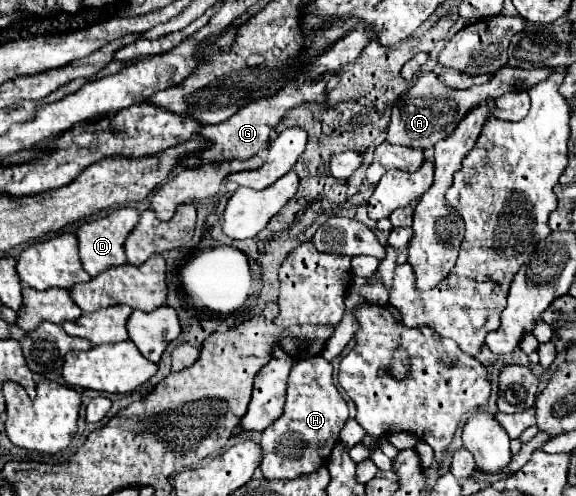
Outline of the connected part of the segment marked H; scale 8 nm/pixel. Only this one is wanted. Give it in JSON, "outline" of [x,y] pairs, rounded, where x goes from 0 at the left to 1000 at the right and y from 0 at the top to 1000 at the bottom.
{"outline":[[[557,718],[512,726],[498,770],[495,831],[453,875],[457,960],[464,968],[509,968],[547,952],[571,927],[602,843],[602,810],[578,774],[578,738]]]}

